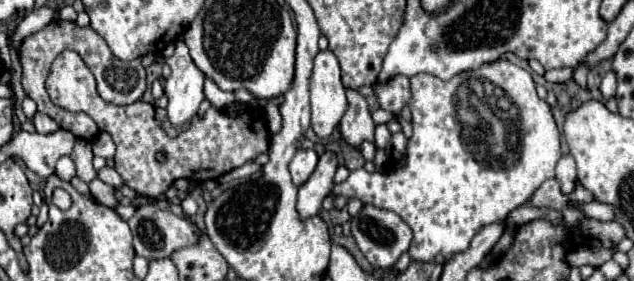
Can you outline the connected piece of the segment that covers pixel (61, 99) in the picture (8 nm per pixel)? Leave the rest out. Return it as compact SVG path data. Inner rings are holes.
M64 50L56 56L46 78L46 90L56 106L68 112L86 112L98 124L100 132L112 134L116 142L114 168L124 178L126 186L134 188L140 194L160 196L176 178L188 178L192 182L216 180L218 176L240 168L244 162L254 160L258 154L270 150L270 130L262 108L244 108L240 116L230 116L226 110L212 106L204 116L194 116L188 130L182 130L172 138L164 132L152 104L144 100L128 106L104 102L96 90L92 72L72 50ZM160 152L164 154L162 162L156 158Z

